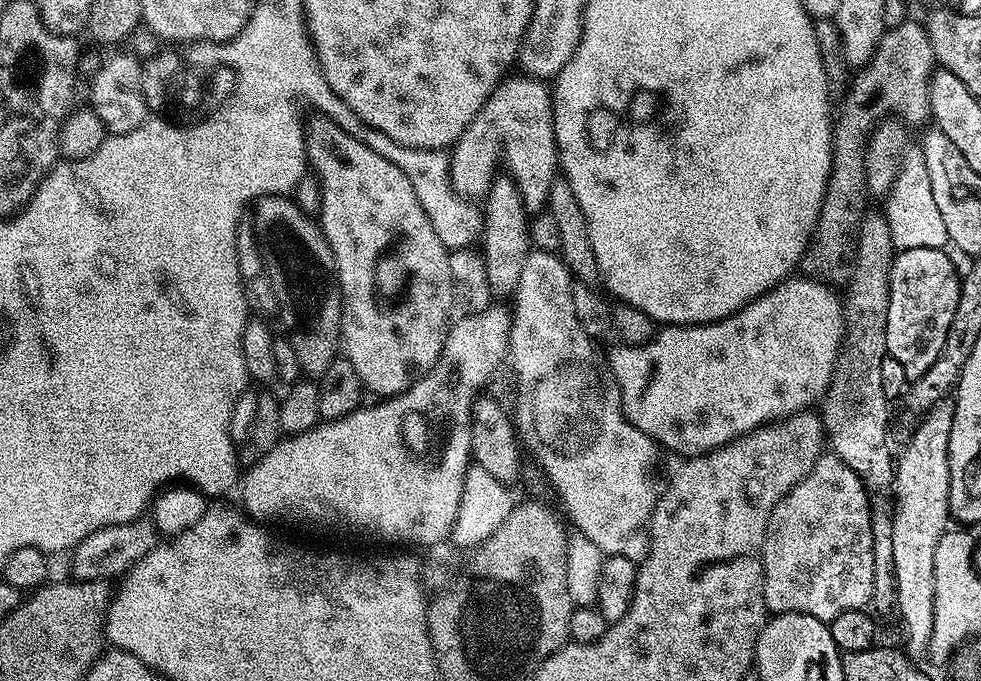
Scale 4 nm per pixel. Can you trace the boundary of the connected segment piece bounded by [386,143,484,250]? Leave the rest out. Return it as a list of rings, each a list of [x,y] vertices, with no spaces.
[[[389,143],[386,149],[390,163],[398,166],[406,178],[414,186],[414,194],[418,194],[418,202],[422,210],[430,218],[438,238],[444,247],[449,250],[457,248],[472,248],[473,245],[483,237],[484,214],[475,203],[457,196],[455,188],[452,187],[452,170],[450,167],[450,156],[444,150],[426,150],[425,148],[411,148],[401,144]]]

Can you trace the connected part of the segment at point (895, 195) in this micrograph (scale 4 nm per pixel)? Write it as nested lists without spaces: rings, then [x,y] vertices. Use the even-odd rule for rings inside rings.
[[[919,150],[909,151],[902,162],[898,182],[889,190],[886,197],[888,205],[882,208],[890,226],[890,237],[896,250],[914,250],[915,248],[944,248],[949,243],[946,234],[946,222],[942,222],[942,213],[934,203],[934,194],[930,190],[930,174],[926,174],[926,162]]]

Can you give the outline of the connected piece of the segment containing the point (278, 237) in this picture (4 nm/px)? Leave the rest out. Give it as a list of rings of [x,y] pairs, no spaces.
[[[284,194],[264,196],[255,201],[252,212],[252,232],[280,307],[280,320],[294,346],[301,373],[319,378],[330,370],[342,348],[340,323],[342,298],[336,277],[334,254],[326,242],[319,223],[297,206],[295,199]]]

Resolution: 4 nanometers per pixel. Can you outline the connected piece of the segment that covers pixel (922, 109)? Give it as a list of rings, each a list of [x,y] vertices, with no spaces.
[[[910,18],[902,26],[887,29],[870,62],[866,62],[851,77],[851,83],[839,105],[840,116],[838,112],[832,126],[832,165],[822,198],[822,210],[812,232],[812,241],[798,265],[799,271],[809,280],[840,286],[851,276],[859,228],[870,208],[864,169],[864,151],[870,134],[881,120],[889,118],[899,118],[909,126],[927,125],[932,115],[930,78],[937,67],[927,27],[923,23],[915,24],[915,19]]]

